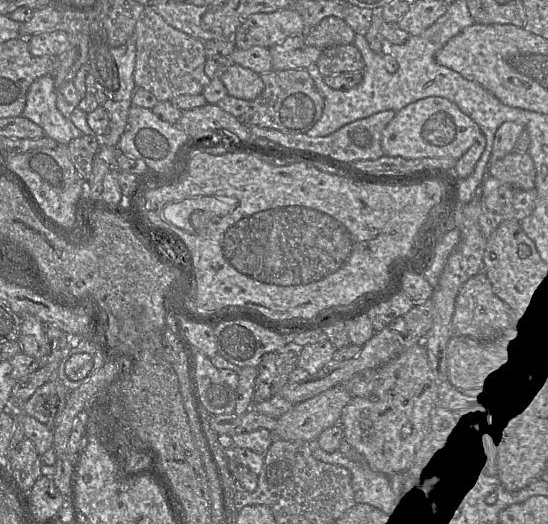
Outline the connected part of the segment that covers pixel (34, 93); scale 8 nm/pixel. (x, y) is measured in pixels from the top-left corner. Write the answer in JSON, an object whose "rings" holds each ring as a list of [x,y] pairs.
{"rings":[[[50,74],[36,79],[29,86],[21,116],[40,126],[45,136],[60,145],[68,145],[73,139],[84,135],[58,111],[56,90]]]}

